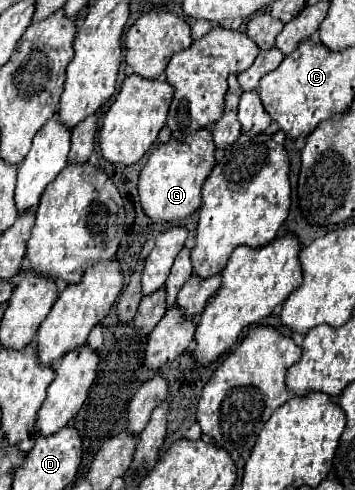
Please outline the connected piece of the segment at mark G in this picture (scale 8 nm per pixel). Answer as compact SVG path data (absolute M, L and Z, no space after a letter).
M199 129L185 141L171 139L169 143L159 143L149 155L145 167L139 175L139 199L143 211L153 221L181 221L201 205L201 189L211 169L215 167L215 143L209 129Z

